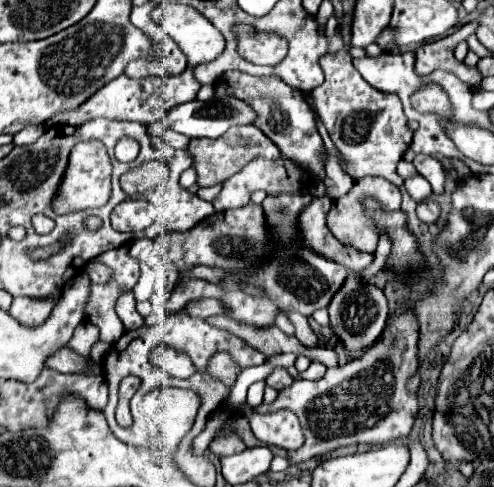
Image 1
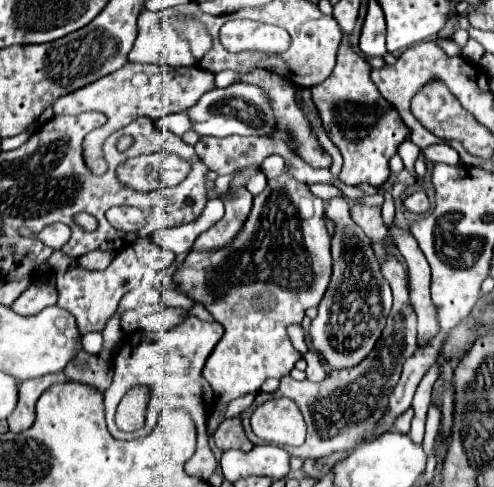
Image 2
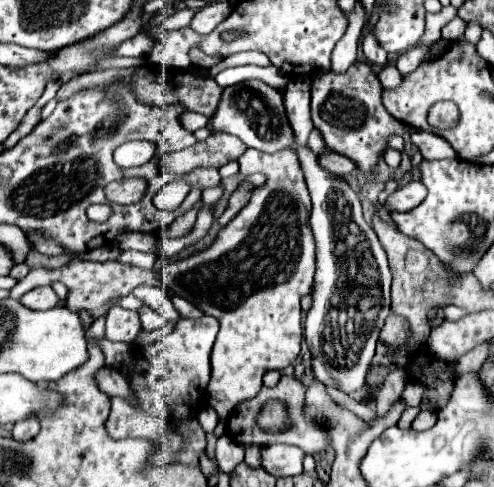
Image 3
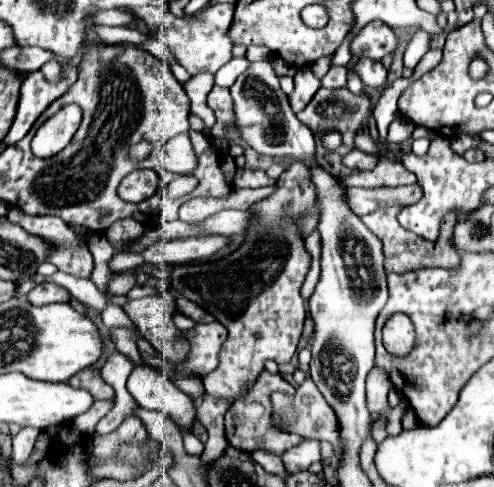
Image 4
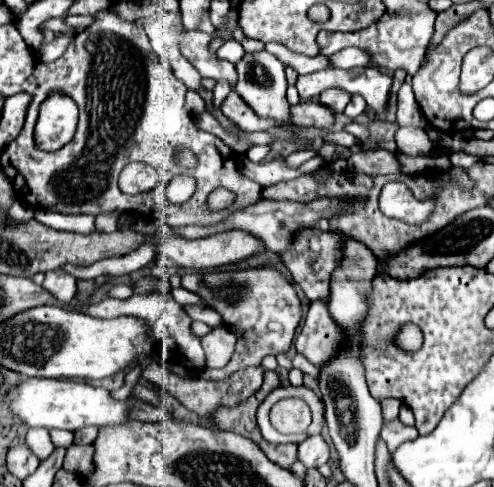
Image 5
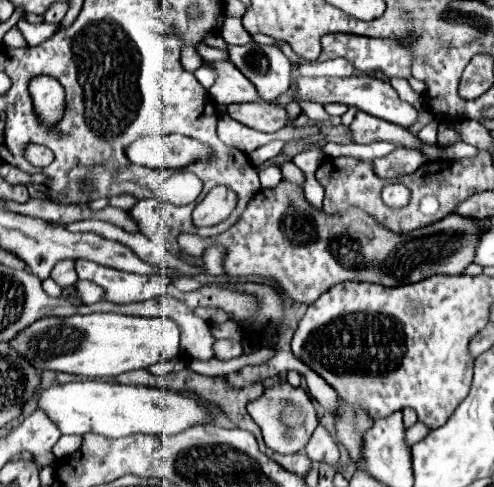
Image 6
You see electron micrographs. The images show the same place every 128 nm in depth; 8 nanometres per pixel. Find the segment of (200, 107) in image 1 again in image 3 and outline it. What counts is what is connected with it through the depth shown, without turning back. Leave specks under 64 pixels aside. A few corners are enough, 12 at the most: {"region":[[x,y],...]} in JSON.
{"region":[[260,80],[224,88],[210,118],[272,154],[294,146],[280,90]]}

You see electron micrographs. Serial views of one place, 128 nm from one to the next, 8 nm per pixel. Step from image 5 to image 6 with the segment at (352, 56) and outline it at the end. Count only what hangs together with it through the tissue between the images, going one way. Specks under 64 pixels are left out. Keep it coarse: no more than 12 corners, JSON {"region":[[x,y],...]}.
{"region":[[348,60],[308,62],[300,76],[352,76]]}

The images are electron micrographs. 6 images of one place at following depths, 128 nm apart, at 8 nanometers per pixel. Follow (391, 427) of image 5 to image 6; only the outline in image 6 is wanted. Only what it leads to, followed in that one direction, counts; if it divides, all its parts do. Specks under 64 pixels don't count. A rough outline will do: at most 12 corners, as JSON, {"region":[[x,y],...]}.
{"region":[[422,422],[406,430],[406,444],[420,442],[426,438],[428,428]]}

